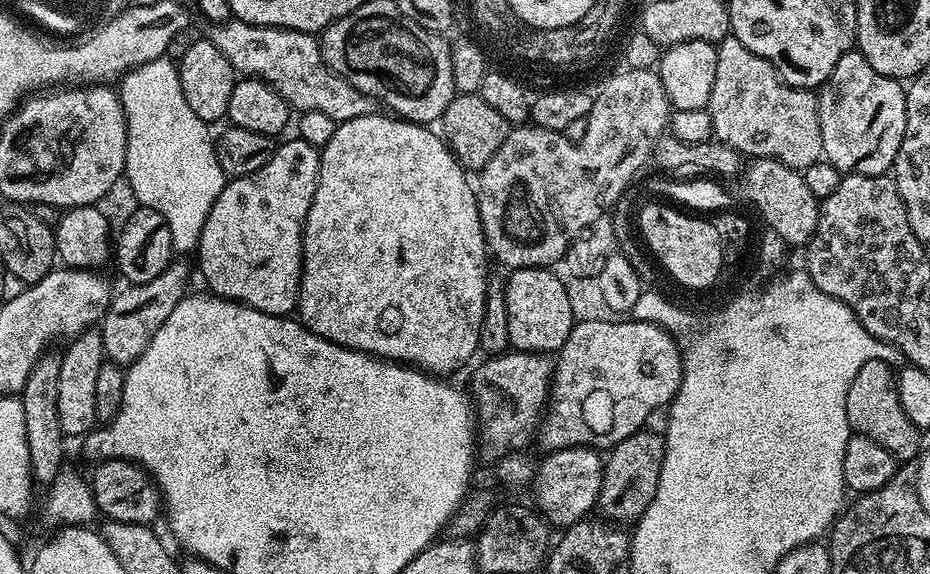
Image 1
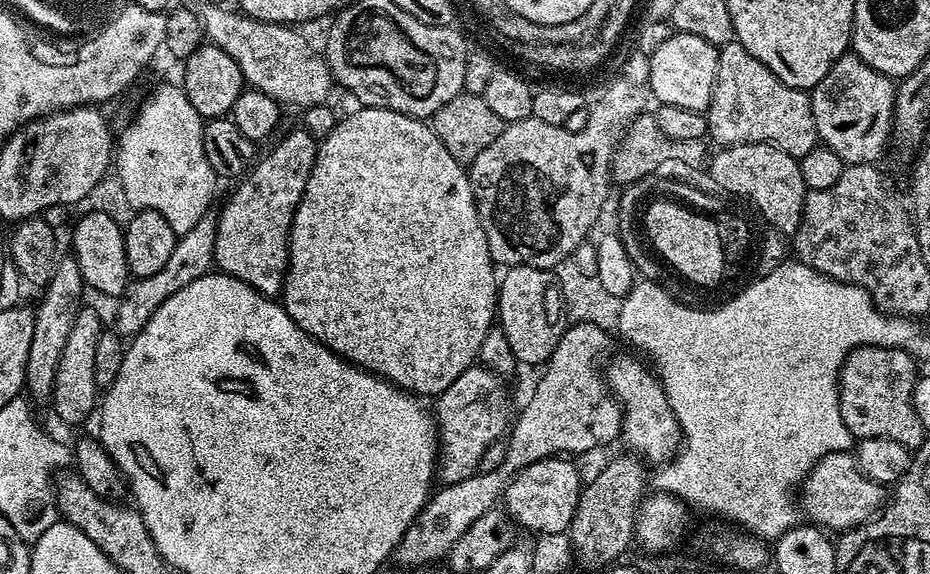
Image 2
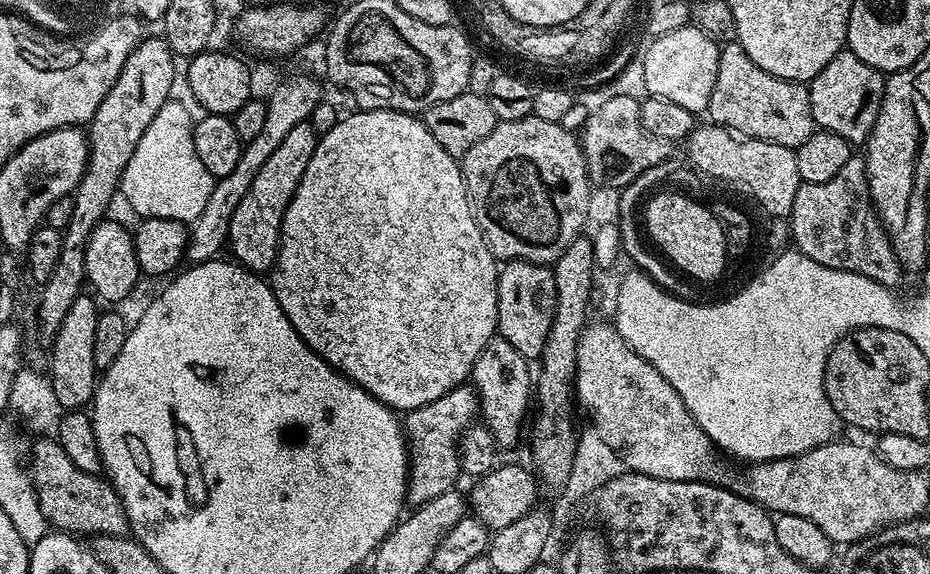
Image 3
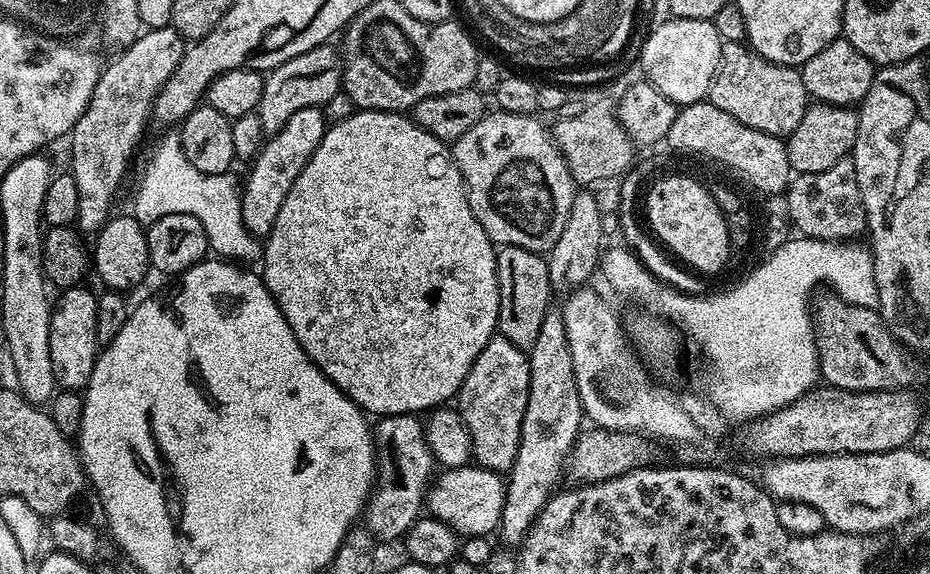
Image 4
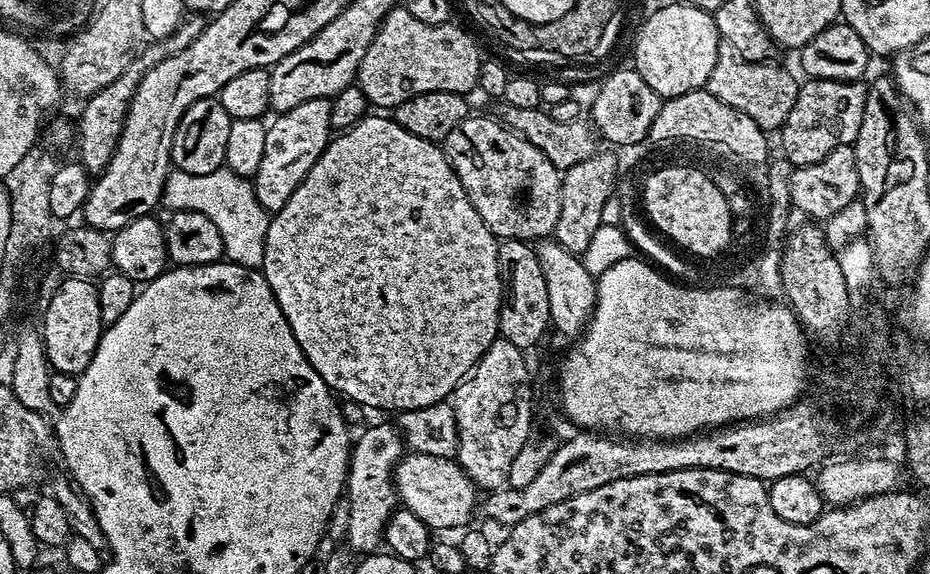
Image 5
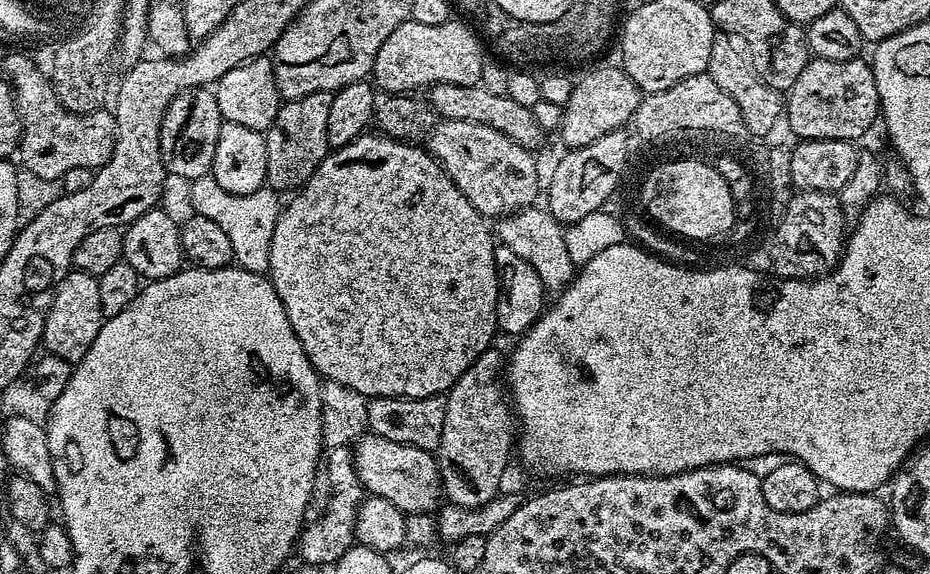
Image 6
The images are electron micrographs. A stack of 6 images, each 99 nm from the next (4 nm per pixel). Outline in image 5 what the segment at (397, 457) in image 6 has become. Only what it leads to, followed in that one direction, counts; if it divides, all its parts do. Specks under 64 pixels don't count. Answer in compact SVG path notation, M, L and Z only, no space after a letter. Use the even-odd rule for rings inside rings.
M409 451L397 462L394 479L399 503L408 508L410 514L418 514L418 518L422 518L422 522L426 522L430 530L463 529L468 526L463 524L470 523L475 512L477 515L478 489L455 459Z

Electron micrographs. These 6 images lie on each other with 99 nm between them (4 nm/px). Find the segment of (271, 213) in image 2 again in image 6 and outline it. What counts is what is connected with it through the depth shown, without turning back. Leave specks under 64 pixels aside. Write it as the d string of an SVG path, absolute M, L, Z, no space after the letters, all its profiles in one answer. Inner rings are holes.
M315 92L281 103L278 114L264 137L268 167L267 187L280 194L299 190L328 157L330 149L326 138L326 122L330 115L331 101L331 92Z

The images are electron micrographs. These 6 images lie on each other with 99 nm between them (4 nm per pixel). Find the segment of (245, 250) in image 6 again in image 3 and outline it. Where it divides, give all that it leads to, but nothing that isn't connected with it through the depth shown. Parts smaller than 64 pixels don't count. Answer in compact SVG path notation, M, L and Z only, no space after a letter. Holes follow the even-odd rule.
M169 102L162 106L162 110L158 110L158 114L154 114L154 122L146 126L146 134L142 134L142 142L138 142L138 150L134 150L134 158L130 158L119 187L122 196L128 199L129 206L137 212L137 217L157 216L191 222L202 214L202 210L206 210L206 198L210 198L214 178L210 170L202 166L198 150L194 150L193 123L194 116L182 105Z

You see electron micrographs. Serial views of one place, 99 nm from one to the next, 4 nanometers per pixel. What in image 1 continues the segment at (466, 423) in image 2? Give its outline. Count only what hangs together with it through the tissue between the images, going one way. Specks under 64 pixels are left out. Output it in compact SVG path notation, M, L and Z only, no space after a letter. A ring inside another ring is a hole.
M509 350L503 354L493 355L485 364L476 368L472 376L470 396L474 401L474 411L478 421L478 456L481 461L497 462L509 453L516 454L533 443L538 425L546 411L552 390L554 360L551 355L535 352L518 352Z

